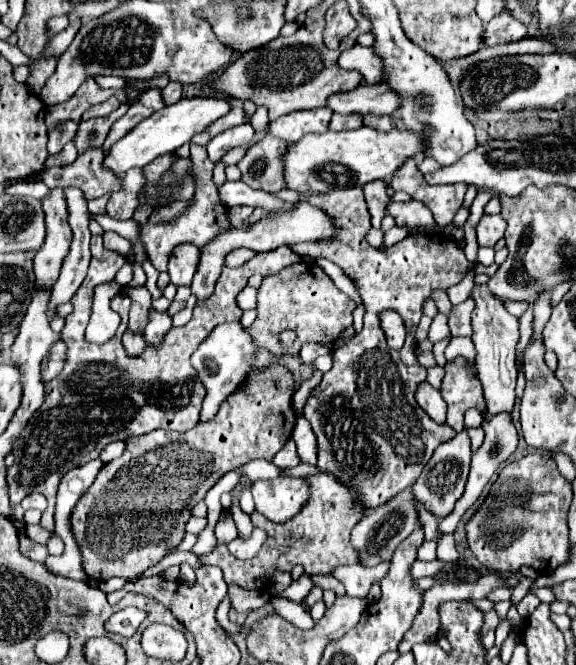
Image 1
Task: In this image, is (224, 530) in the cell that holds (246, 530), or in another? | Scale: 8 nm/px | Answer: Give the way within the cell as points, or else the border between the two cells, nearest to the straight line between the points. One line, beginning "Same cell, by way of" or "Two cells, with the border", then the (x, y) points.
Two cells, with the border (231, 515), (234, 519), (234, 524), (236, 524), (236, 530), (238, 530), (238, 538)

